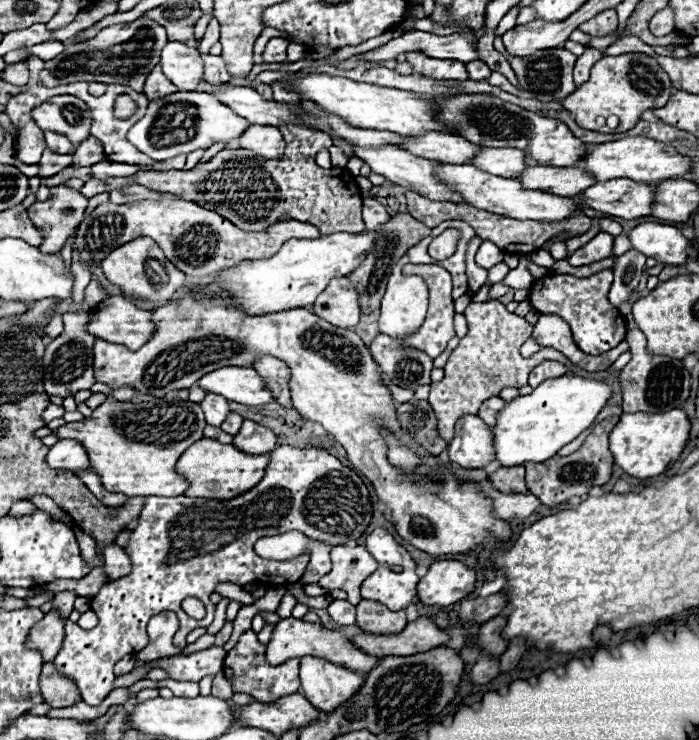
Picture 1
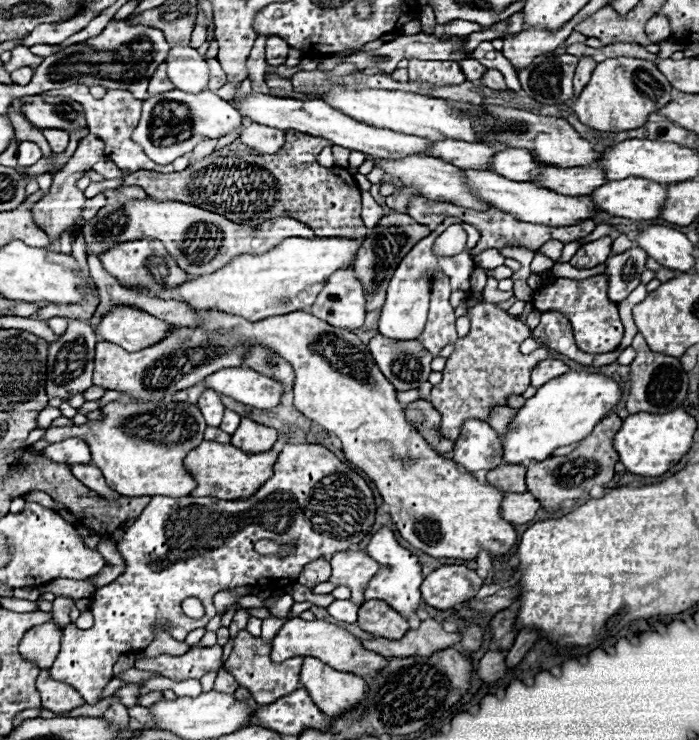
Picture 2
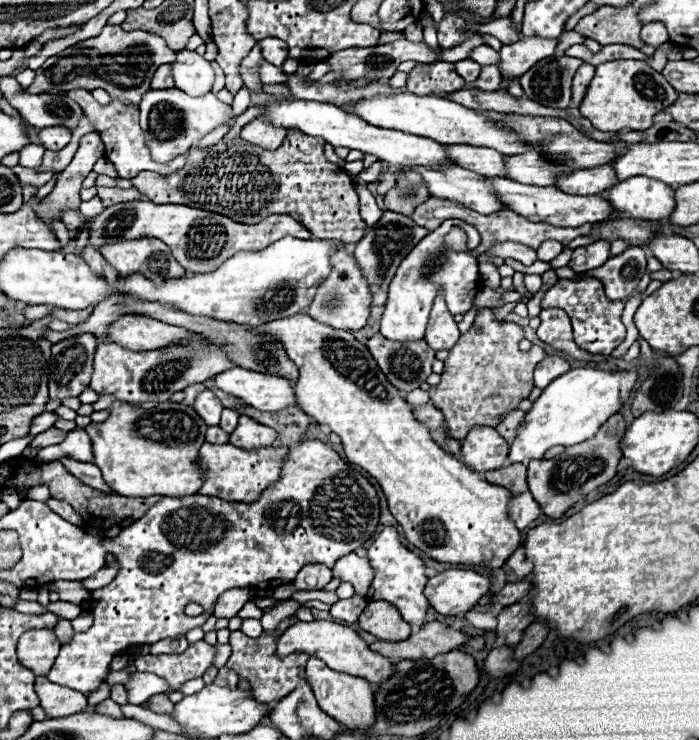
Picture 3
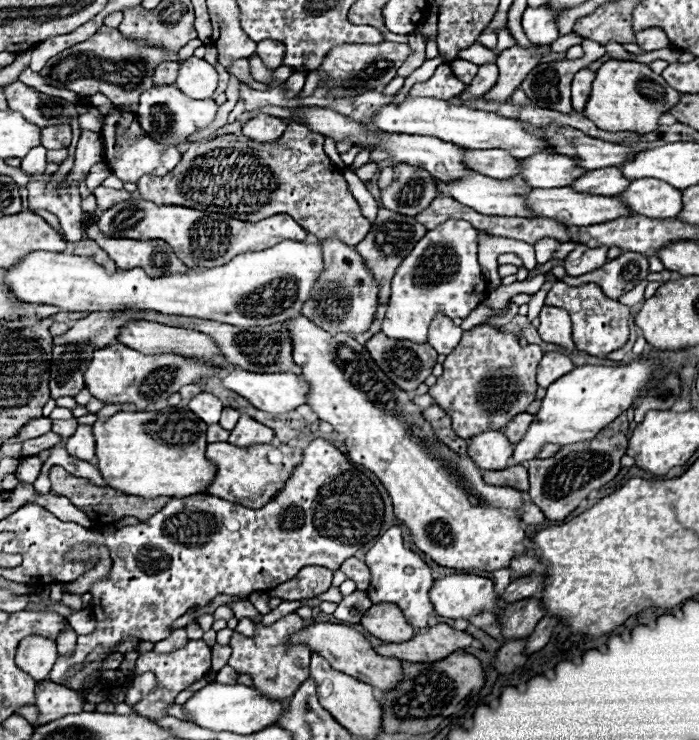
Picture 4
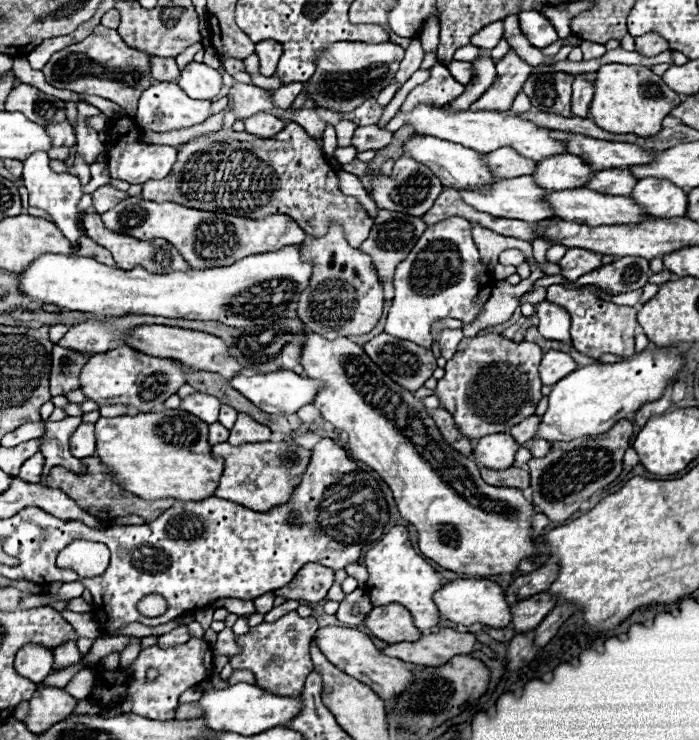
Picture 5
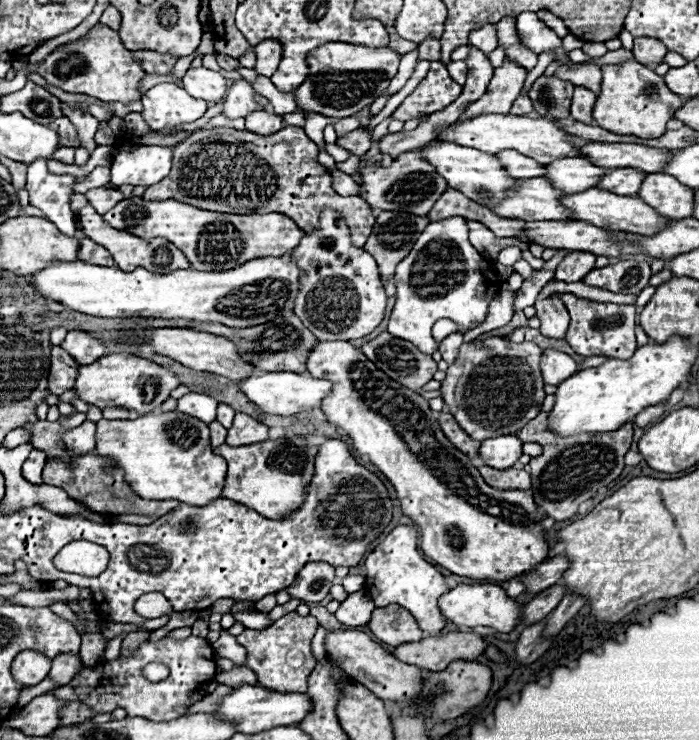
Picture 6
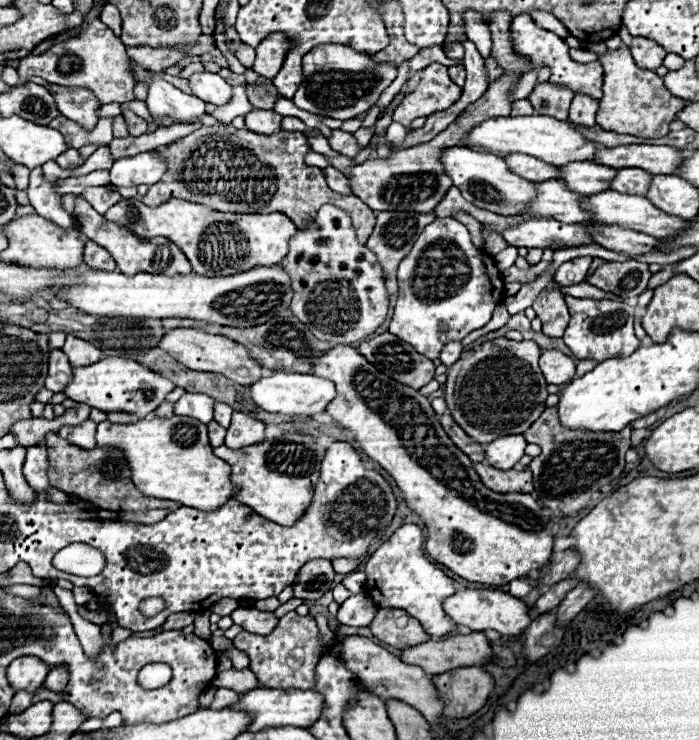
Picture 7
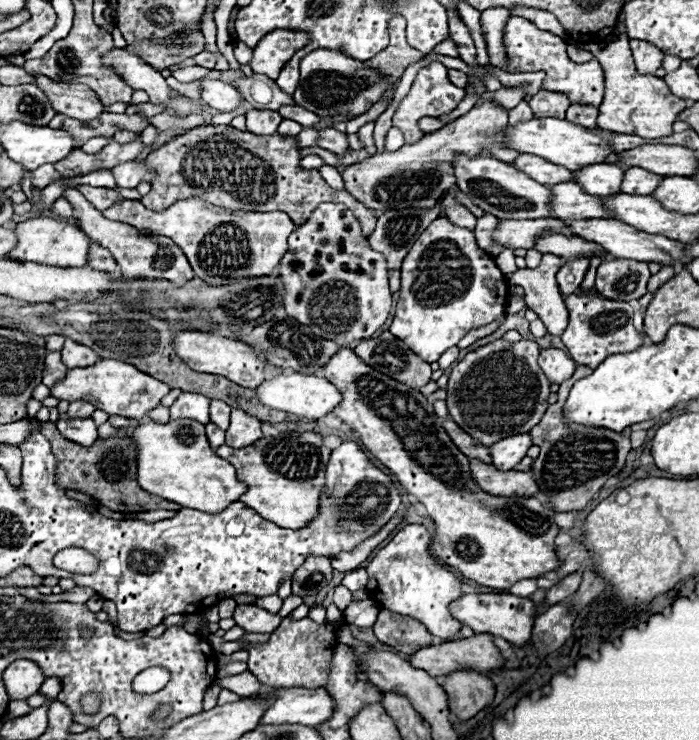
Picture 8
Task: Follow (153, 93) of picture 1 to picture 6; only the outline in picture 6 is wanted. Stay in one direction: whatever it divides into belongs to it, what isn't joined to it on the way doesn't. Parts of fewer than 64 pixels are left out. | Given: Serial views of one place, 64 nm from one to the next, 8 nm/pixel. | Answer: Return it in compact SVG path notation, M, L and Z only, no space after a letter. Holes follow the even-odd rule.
M136 50L132 54L134 54L136 60L142 62L144 70L148 74L172 74L174 62L178 60L178 56L158 54L158 52L152 52L152 50Z

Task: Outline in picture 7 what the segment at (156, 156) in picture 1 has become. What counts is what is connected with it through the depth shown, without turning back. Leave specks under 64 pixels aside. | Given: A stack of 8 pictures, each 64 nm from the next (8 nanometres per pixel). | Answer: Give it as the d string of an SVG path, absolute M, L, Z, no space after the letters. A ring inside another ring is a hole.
M154 80L150 84L145 103L156 126L160 126L160 120L166 116L172 120L190 122L206 114L204 100L184 94L182 90L178 90L166 80Z

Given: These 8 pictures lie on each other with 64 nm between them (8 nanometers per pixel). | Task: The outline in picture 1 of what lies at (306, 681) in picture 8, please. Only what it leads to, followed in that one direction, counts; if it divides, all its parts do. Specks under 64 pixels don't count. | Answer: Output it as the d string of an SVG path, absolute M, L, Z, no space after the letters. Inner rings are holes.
M248 630L240 636L238 644L226 654L226 660L224 660L224 674L232 682L232 690L250 694L258 702L272 702L282 696L290 696L290 694L298 692L300 690L300 678L298 678L300 660L292 658L280 666L270 666L264 660L264 652L266 652L266 646L258 642L256 632Z

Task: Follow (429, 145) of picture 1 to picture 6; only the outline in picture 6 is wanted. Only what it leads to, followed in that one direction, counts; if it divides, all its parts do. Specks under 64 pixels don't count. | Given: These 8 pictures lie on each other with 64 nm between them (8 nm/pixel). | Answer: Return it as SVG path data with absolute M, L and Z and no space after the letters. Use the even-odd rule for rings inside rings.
M502 150L496 154L496 158L504 166L504 172L512 174L512 178L538 178L546 172L542 164L516 150Z

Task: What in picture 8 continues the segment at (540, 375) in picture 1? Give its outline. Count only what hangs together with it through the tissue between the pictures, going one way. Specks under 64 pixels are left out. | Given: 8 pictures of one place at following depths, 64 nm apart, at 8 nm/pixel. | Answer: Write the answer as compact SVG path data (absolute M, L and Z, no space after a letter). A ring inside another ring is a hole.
M556 348L542 350L538 364L552 384L560 384L560 382L568 380L576 370L576 362L568 354L564 354L562 350L556 350Z

